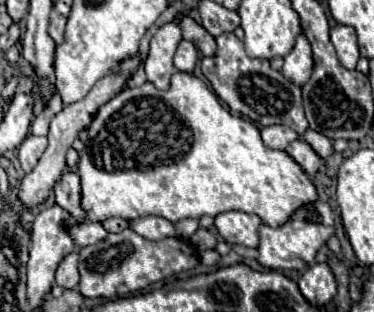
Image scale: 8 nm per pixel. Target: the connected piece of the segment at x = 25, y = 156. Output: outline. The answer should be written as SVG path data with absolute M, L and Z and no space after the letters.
M27 136L23 142L21 142L21 146L19 146L19 162L21 162L21 168L25 170L25 172L31 172L33 168L35 168L35 164L37 164L37 160L41 158L41 154L45 152L45 148L47 148L47 138L43 138L43 136Z

